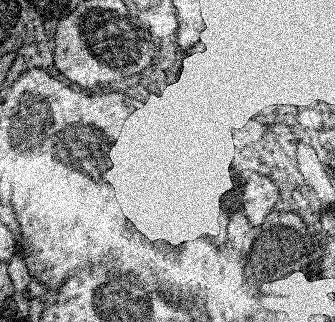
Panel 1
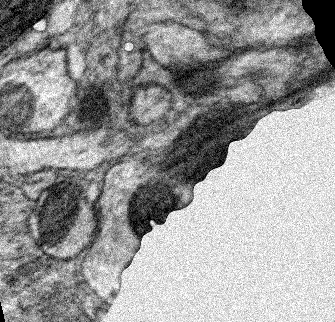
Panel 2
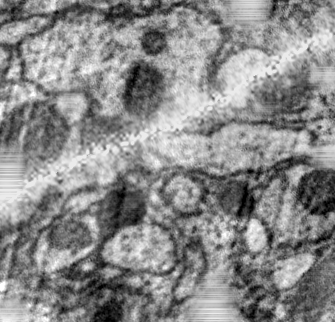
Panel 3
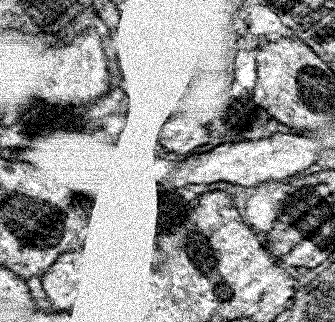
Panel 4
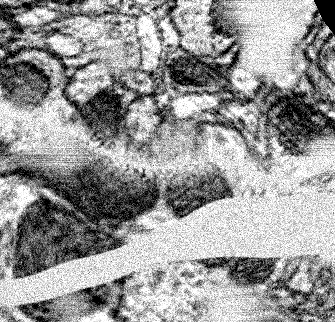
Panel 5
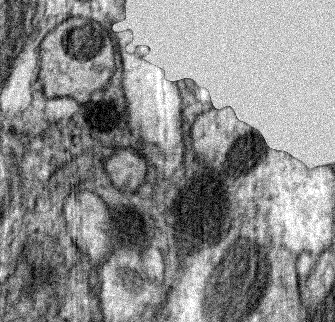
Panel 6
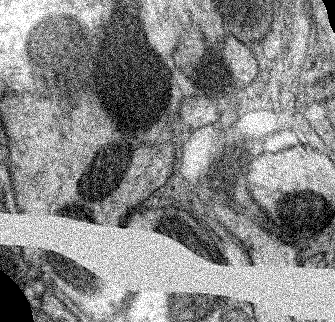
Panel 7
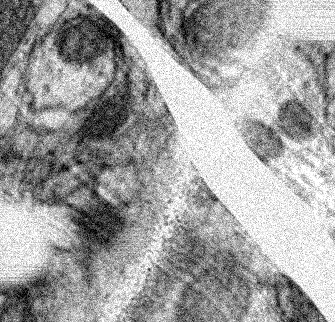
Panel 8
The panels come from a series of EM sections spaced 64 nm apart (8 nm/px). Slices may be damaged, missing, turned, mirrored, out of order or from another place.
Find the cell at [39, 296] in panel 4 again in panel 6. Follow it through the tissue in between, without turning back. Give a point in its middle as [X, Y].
[304, 263]

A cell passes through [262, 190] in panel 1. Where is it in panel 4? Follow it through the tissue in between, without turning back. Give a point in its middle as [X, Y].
[64, 74]

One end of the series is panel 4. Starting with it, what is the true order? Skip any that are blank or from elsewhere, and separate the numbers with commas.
4, 3, 6, 2, 8, 5, 7, 1

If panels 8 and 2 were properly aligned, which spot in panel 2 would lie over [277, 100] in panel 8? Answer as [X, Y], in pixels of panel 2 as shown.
[119, 259]

